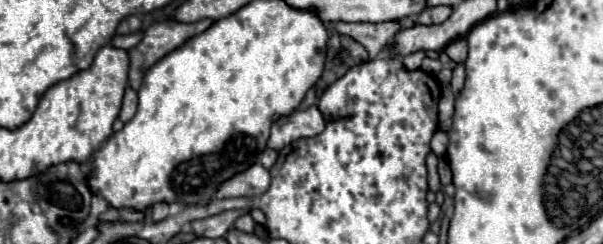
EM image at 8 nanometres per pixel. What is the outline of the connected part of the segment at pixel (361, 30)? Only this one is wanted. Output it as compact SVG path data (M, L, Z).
M387 21L387 23L337 23L337 33L349 35L357 43L361 43L371 59L377 59L377 55L385 49L385 45L391 41L391 35L395 31L401 31L403 25L399 21Z

